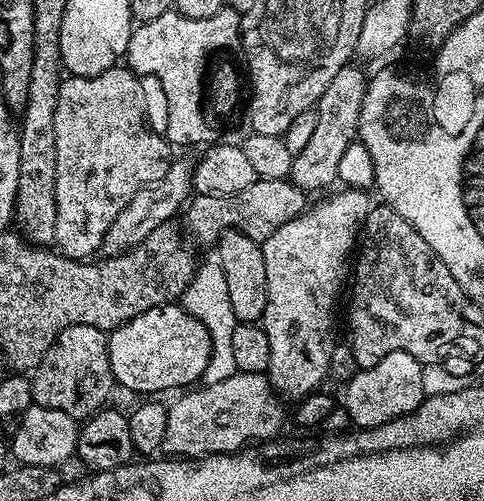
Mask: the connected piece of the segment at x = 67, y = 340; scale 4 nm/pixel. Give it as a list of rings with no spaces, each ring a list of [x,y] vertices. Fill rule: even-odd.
[[[71,325],[63,329],[63,333],[55,337],[51,349],[47,349],[43,361],[39,361],[39,365],[31,373],[31,378],[33,380],[33,402],[36,406],[59,409],[78,421],[95,414],[108,404],[105,402],[108,401],[109,394],[115,391],[115,380],[109,360],[109,335],[95,329],[95,325]]]

